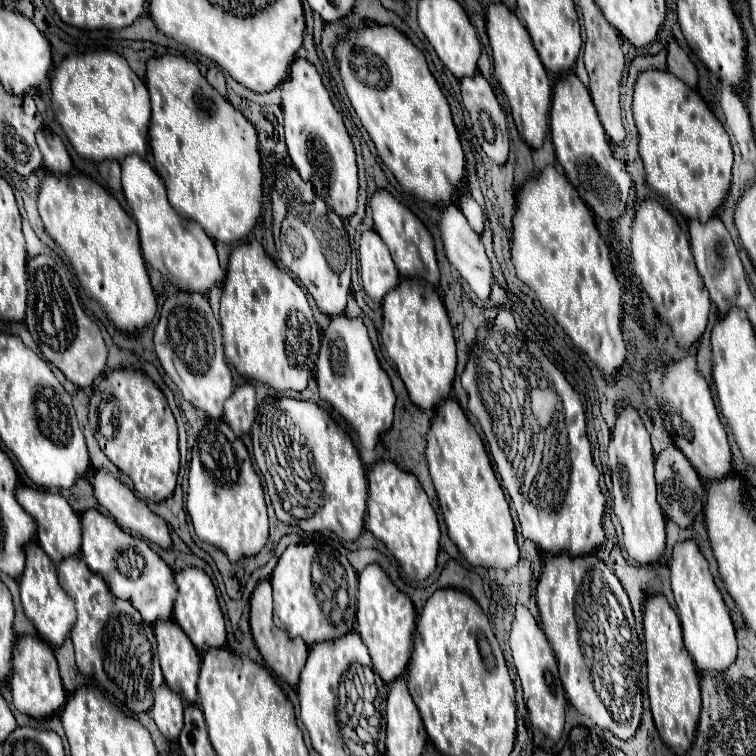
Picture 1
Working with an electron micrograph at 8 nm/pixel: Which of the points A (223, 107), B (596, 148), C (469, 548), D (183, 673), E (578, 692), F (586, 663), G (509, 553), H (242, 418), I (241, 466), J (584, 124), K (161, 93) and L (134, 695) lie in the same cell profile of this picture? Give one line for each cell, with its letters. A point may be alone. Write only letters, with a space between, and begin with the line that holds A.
A K
B J
C G
D
E F
H
I
L

